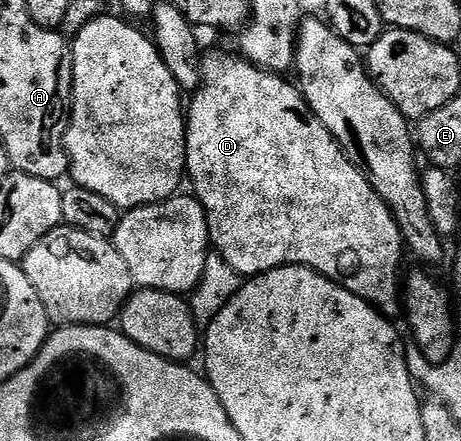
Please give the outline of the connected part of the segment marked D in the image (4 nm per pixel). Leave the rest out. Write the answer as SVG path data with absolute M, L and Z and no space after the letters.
M211 52L202 57L203 81L199 84L198 90L190 97L189 107L185 112L187 121L187 171L189 184L193 189L195 199L201 202L201 206L207 215L207 225L211 235L211 243L214 251L241 278L260 276L274 268L283 268L286 264L301 264L304 268L312 268L320 272L325 278L329 278L335 284L340 284L345 290L357 294L357 298L367 300L374 308L379 309L384 316L395 318L401 312L401 276L399 280L399 263L405 256L405 245L398 222L395 221L395 213L389 205L379 197L377 190L365 178L365 174L359 169L350 158L343 153L343 147L335 141L333 134L325 130L321 118L313 114L313 110L307 105L303 93L299 91L294 83L291 84L282 75L266 72L255 64L250 64L238 54L230 56L227 52Z

